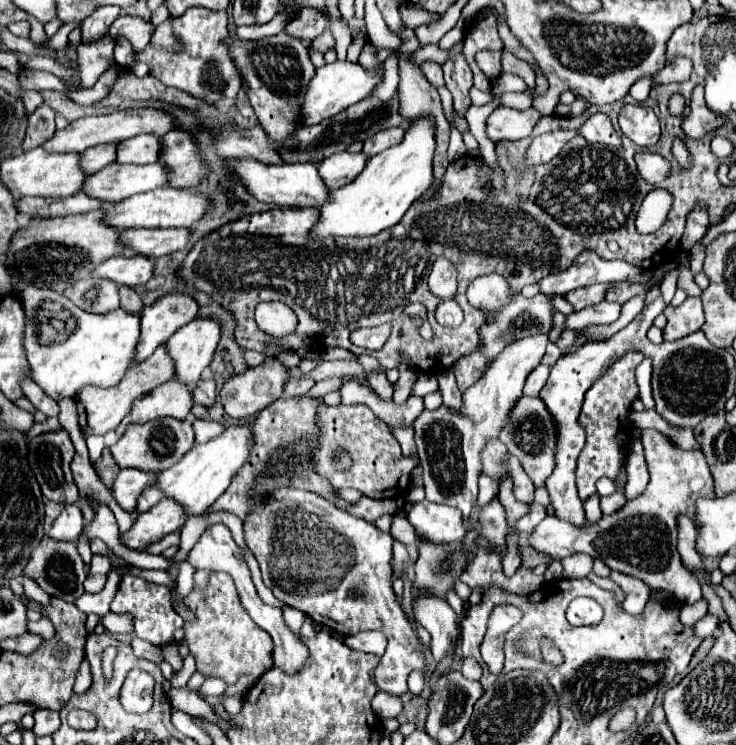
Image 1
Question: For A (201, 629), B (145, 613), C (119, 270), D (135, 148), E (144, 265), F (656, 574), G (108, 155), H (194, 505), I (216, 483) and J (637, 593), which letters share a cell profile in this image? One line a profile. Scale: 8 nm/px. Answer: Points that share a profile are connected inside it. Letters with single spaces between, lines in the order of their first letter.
A
B
C E
D
F
G
H I
J

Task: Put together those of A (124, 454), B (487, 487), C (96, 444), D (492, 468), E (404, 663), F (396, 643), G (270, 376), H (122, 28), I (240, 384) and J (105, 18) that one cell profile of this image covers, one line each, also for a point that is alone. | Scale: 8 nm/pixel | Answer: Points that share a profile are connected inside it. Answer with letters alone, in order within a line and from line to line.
A
B
C
D
E F
G I
H
J

